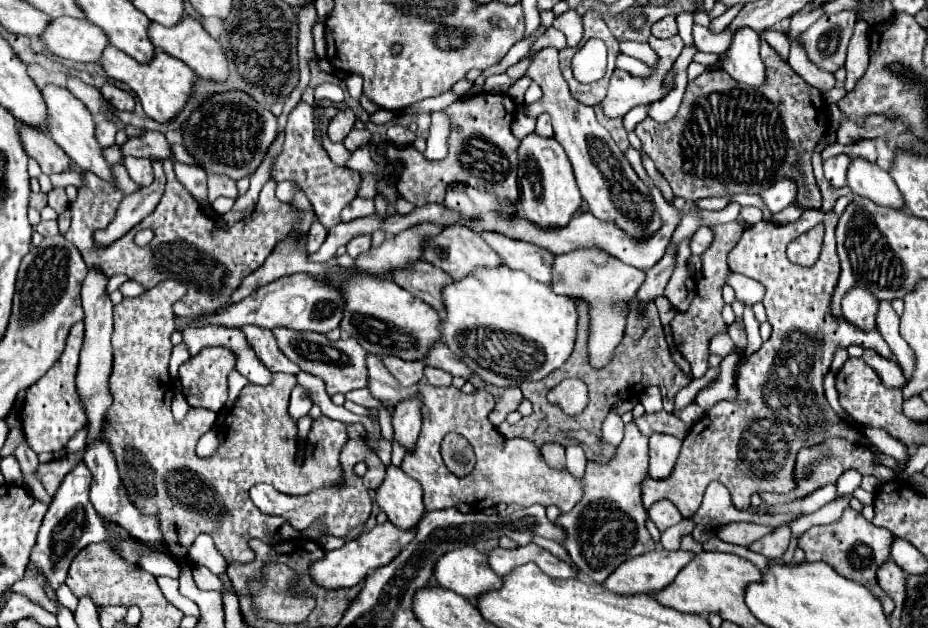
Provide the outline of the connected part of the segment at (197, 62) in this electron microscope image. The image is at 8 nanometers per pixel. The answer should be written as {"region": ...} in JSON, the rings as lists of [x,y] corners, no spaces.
{"region":[[[184,15],[172,27],[156,25],[154,21],[150,21],[150,25],[148,25],[148,37],[150,37],[150,41],[152,41],[152,45],[156,49],[162,49],[164,53],[168,53],[168,55],[184,61],[196,75],[200,75],[204,79],[214,79],[214,81],[224,81],[228,77],[228,61],[226,61],[222,45],[214,37],[210,37],[210,33],[194,17]]]}

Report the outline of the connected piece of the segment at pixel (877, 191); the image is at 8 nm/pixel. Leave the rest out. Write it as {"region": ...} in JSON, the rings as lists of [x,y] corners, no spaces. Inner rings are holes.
{"region":[[[862,157],[852,159],[852,163],[848,167],[848,187],[856,195],[868,197],[878,205],[894,207],[894,209],[904,207],[904,199],[902,199],[896,183],[888,175],[888,171],[880,169],[876,163],[870,163]]]}

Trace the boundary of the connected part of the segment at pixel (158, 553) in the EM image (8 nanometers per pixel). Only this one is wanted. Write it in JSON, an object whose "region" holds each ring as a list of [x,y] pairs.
{"region":[[[154,549],[148,557],[144,555],[142,559],[142,569],[152,573],[154,577],[160,577],[160,575],[166,575],[166,577],[172,577],[172,579],[178,579],[180,575],[180,569],[176,565],[176,561],[162,549]]]}

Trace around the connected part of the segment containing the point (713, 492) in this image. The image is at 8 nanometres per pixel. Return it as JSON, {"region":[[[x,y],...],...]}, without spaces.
{"region":[[[710,483],[700,509],[690,517],[690,521],[706,525],[726,525],[738,521],[738,515],[740,511],[734,509],[728,489],[722,483]]]}

